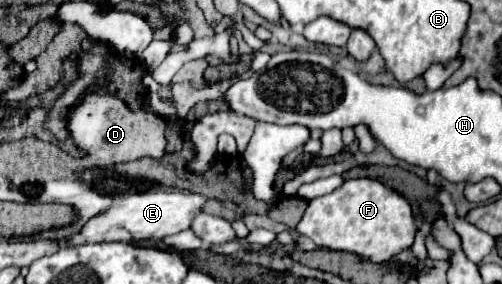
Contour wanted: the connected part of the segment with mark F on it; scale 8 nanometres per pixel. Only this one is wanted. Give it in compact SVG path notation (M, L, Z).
M372 178L346 180L334 192L314 198L298 224L298 234L312 238L320 248L352 252L376 264L384 264L408 250L414 242L414 232L416 224L410 204Z

